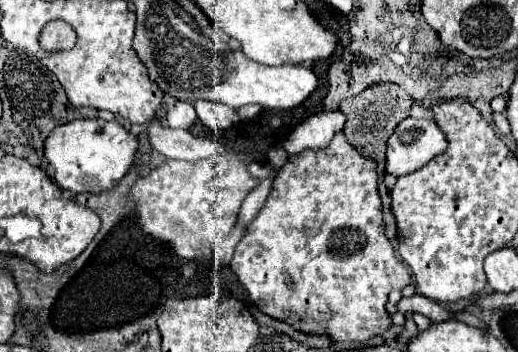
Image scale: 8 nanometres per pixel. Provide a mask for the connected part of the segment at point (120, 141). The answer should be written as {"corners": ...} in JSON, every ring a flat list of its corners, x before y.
{"corners":[[82,118,70,124,54,128,46,138,44,154,54,166,54,180,62,190,76,194,98,194,112,190,134,166,134,156,138,150,138,138,130,134,122,124,106,122,100,118]]}

